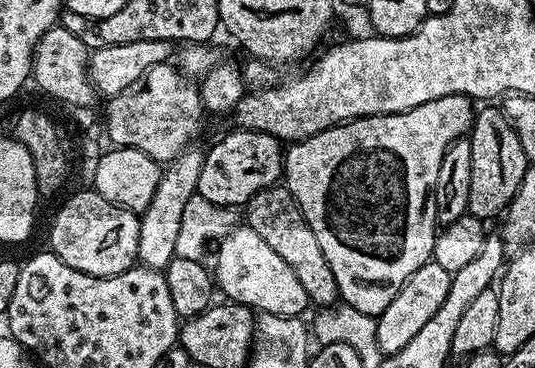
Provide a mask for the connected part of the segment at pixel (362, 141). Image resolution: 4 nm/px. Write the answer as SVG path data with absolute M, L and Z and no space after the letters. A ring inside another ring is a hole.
M464 94L443 96L439 100L431 100L422 106L411 108L402 114L376 114L370 118L354 118L352 122L342 122L328 130L319 132L310 138L294 142L283 154L283 178L289 191L295 196L307 224L311 224L311 232L315 232L315 240L319 240L319 248L323 248L323 256L327 256L327 264L331 264L331 272L335 272L335 284L340 301L344 305L358 309L367 315L381 314L395 300L402 282L406 282L424 262L433 256L433 245L439 233L437 211L433 209L433 186L439 176L439 164L443 164L443 152L454 140L470 133L475 117L475 106Z

